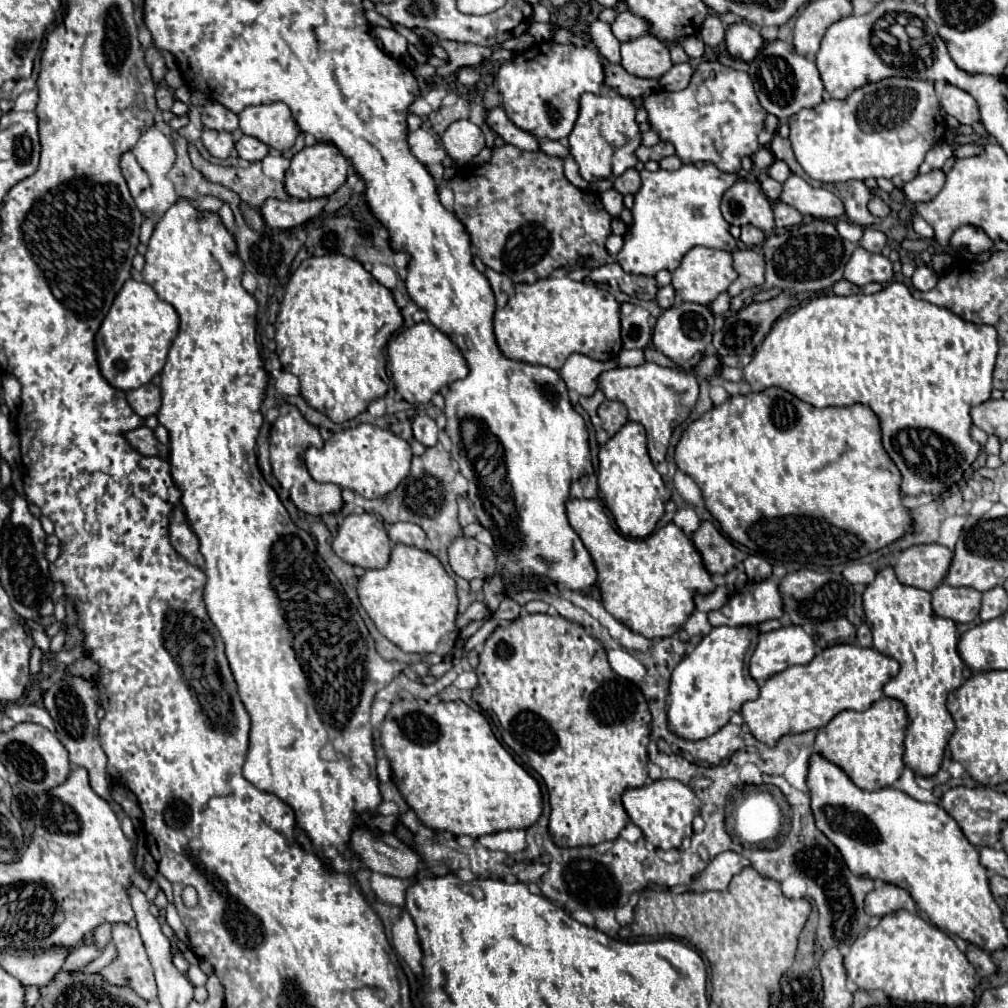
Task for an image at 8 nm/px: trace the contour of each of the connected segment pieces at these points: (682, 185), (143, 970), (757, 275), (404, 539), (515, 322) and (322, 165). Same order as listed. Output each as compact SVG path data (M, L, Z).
M703 163L681 165L677 171L659 169L651 173L643 169L641 179L643 185L635 195L635 205L631 209L631 233L625 235L625 245L617 253L617 261L623 271L653 277L659 269L675 271L685 253L695 245L725 251L735 249L737 243L729 235L729 223L725 223L719 203L723 193L737 181L737 175L723 173L711 163Z
M113 923L111 943L117 949L117 957L99 971L103 981L117 987L127 985L141 999L157 1001L155 971L139 931L127 923Z
M735 249L733 251L733 267L739 277L727 289L729 295L739 295L743 289L751 289L763 285L765 281L765 259L755 249Z
M393 523L389 529L389 537L393 543L405 543L405 545L413 545L421 549L427 535L415 523Z
M565 275L537 279L535 283L517 283L515 295L509 299L509 303L503 309L495 311L495 337L505 357L531 365L545 365L555 371L563 367L565 359L571 353L581 353L591 359L609 361L615 359L621 351L619 303L605 289L599 289L597 285L591 283L573 281Z
M319 141L311 147L303 147L291 159L291 167L285 173L285 191L297 199L315 199L315 197L325 197L325 195L329 197L339 187L345 185L347 167L349 167L347 159L343 157L343 153L333 143Z

